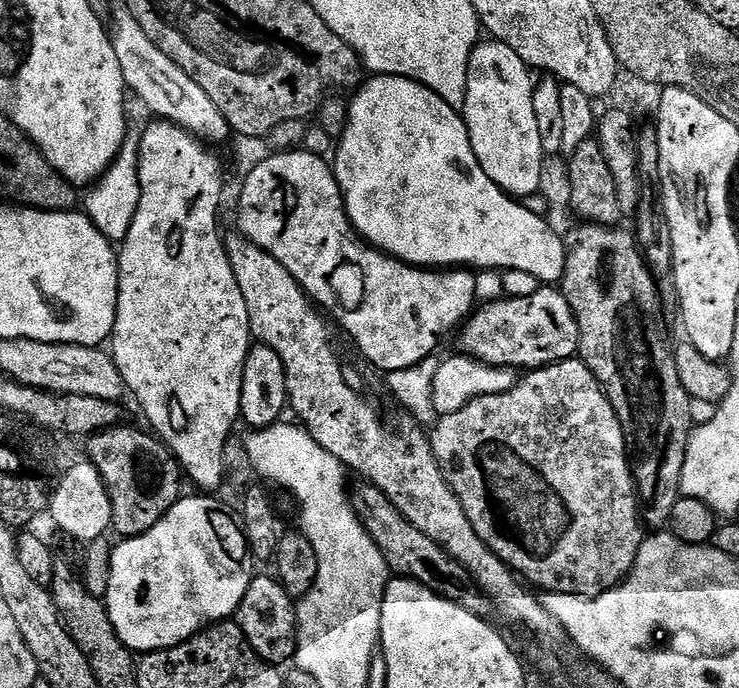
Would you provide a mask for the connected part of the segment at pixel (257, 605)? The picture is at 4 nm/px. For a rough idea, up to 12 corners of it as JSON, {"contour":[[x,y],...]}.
{"contour":[[253,575],[236,609],[268,664],[296,655],[296,604],[280,581]]}

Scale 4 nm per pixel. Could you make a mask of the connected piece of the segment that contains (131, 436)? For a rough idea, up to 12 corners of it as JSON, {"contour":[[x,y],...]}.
{"contour":[[151,431],[86,440],[111,531],[146,534],[182,499],[182,469]]}

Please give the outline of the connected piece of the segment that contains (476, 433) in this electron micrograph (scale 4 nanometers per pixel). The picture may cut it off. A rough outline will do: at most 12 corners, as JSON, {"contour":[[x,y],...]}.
{"contour":[[583,360],[439,417],[434,458],[488,549],[601,596],[646,539]]}

